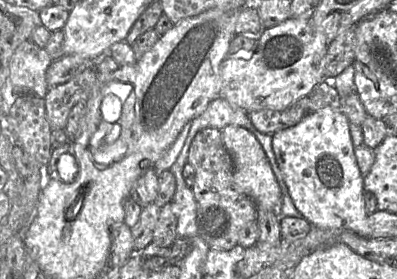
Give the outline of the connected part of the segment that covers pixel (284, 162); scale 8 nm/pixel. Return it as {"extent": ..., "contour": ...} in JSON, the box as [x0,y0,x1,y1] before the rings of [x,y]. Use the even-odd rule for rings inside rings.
{"extent":[272,108,371,237],"contour":[[[324,108],[304,117],[298,124],[272,134],[272,148],[290,198],[312,226],[351,230],[371,237],[368,213],[364,204],[364,174],[360,171],[350,134],[350,122],[339,110]]]}

